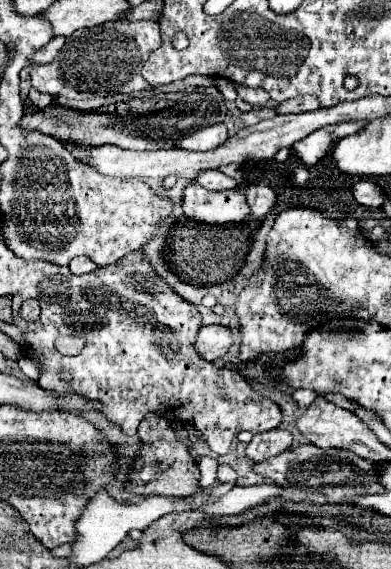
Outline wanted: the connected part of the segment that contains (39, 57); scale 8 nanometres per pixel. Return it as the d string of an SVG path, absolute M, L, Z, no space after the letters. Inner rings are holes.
M54 37L46 47L42 47L32 57L30 57L30 61L27 64L46 64L50 63L54 60L58 51L60 51L60 47L64 45L64 37Z

